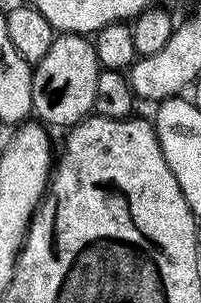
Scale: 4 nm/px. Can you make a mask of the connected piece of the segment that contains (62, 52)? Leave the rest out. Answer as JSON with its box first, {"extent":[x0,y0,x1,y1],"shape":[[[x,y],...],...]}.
{"extent":[33,34,101,128],"shape":[[[81,34],[55,35],[47,55],[33,67],[33,113],[43,123],[61,128],[82,121],[94,109],[96,82],[101,69],[91,39]]]}

